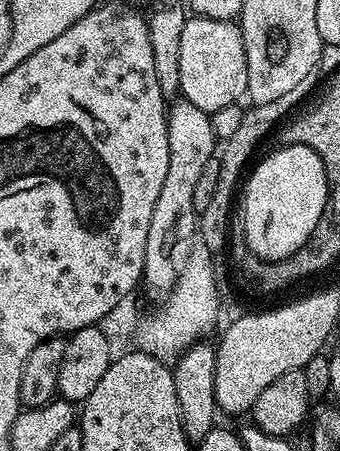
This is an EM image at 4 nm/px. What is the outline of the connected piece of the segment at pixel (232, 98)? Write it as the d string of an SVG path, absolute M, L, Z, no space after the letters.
M190 16L179 39L179 83L180 96L204 113L238 104L247 93L247 55L240 24Z

